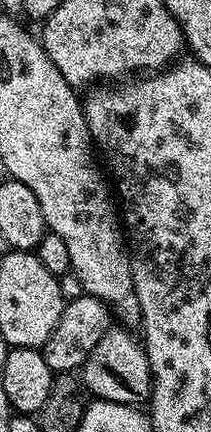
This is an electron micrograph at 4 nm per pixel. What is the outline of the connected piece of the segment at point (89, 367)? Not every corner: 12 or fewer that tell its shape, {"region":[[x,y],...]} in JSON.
{"region":[[111,327],[79,370],[86,394],[141,407],[153,391],[144,344]]}

